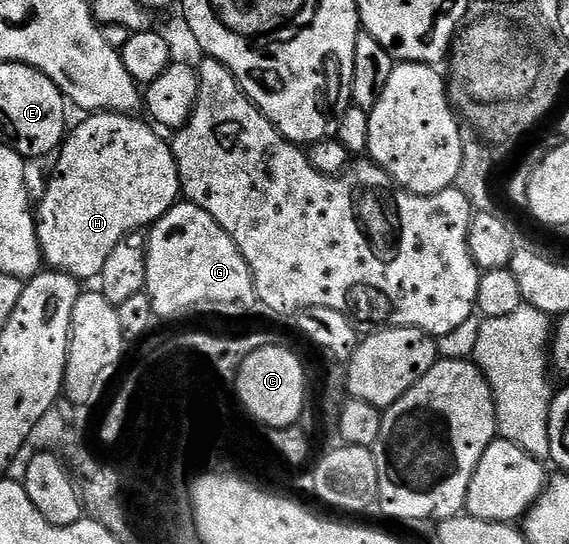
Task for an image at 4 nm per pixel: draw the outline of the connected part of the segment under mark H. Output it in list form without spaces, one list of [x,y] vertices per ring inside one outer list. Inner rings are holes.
[[[102,112],[83,119],[73,133],[71,130],[65,136],[55,158],[56,170],[35,215],[43,264],[87,283],[91,277],[99,278],[106,258],[120,241],[140,228],[152,226],[173,209],[181,200],[182,190],[171,144],[163,141],[147,120]]]

